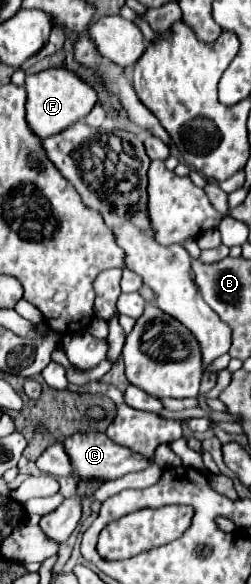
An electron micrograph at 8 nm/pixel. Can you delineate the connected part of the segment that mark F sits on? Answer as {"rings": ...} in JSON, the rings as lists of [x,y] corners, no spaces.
{"rings":[[[47,69],[41,73],[29,75],[25,81],[25,89],[27,89],[27,105],[25,105],[27,123],[29,123],[29,129],[39,139],[45,139],[49,135],[61,133],[63,129],[71,127],[75,121],[83,119],[97,101],[95,91],[67,69]]]}

